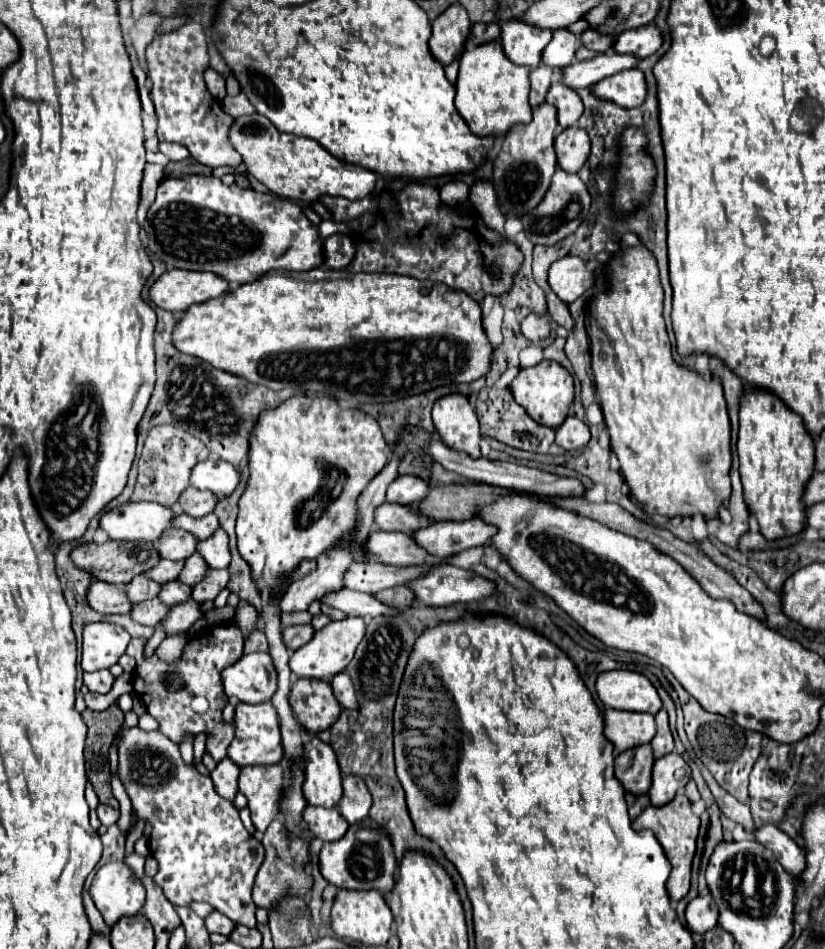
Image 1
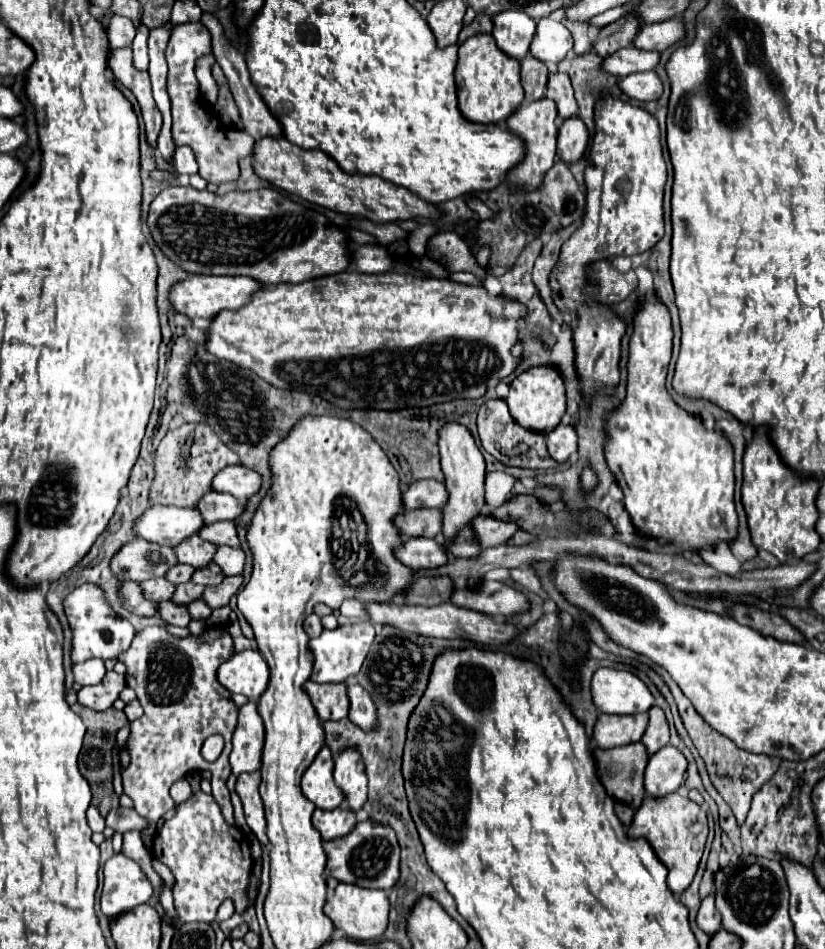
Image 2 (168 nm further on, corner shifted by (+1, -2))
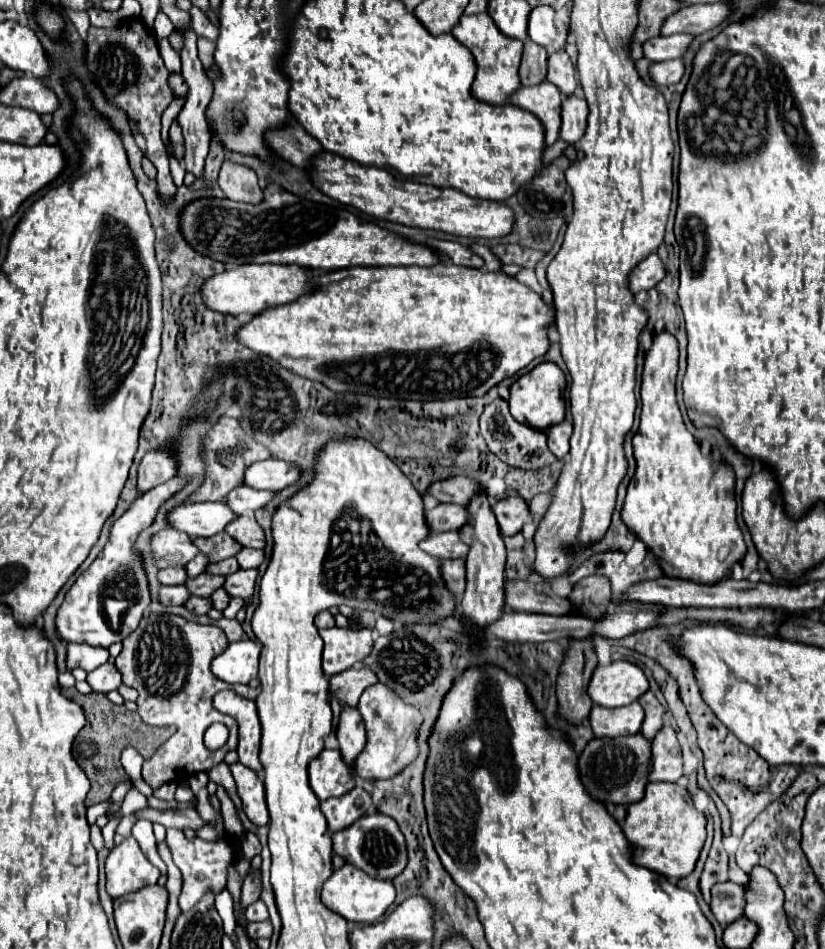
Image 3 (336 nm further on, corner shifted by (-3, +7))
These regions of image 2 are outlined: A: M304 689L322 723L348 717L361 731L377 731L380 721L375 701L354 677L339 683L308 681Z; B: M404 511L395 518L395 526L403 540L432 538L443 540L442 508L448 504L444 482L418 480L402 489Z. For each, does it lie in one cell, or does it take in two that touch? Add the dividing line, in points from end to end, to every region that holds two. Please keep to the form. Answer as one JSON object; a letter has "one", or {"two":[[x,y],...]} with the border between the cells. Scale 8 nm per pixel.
{"A":{"two":[[347,682],[348,699],[348,716]]},"B":{"two":[[441,510],[438,508],[419,507],[404,511]]}}

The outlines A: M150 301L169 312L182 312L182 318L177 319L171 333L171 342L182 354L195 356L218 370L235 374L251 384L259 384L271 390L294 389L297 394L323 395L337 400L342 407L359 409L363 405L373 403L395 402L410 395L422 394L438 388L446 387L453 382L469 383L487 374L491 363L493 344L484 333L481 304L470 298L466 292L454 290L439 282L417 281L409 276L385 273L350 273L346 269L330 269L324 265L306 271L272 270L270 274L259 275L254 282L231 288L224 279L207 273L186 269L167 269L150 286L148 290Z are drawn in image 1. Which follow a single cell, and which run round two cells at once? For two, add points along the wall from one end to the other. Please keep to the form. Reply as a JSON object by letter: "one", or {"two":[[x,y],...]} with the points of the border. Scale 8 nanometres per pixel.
{"A":{"two":[[231,288],[215,297],[193,303],[186,309]]}}

